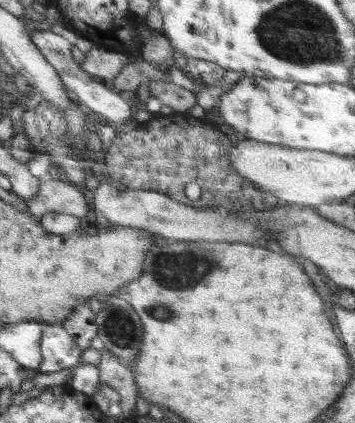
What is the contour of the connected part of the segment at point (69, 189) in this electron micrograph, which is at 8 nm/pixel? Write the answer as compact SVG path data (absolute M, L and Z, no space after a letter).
M42 178L36 198L25 201L28 210L39 220L44 214L55 212L81 218L89 214L88 193L62 180Z

